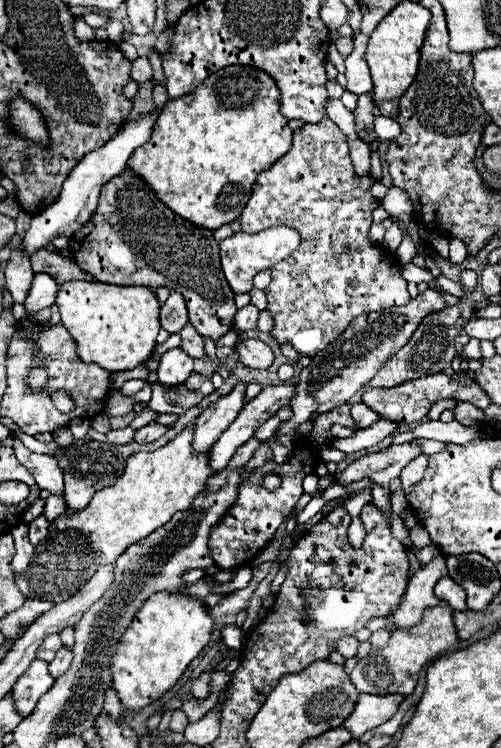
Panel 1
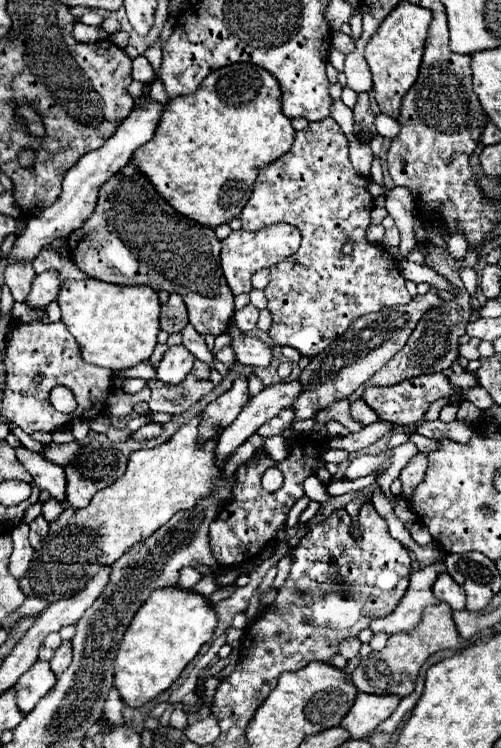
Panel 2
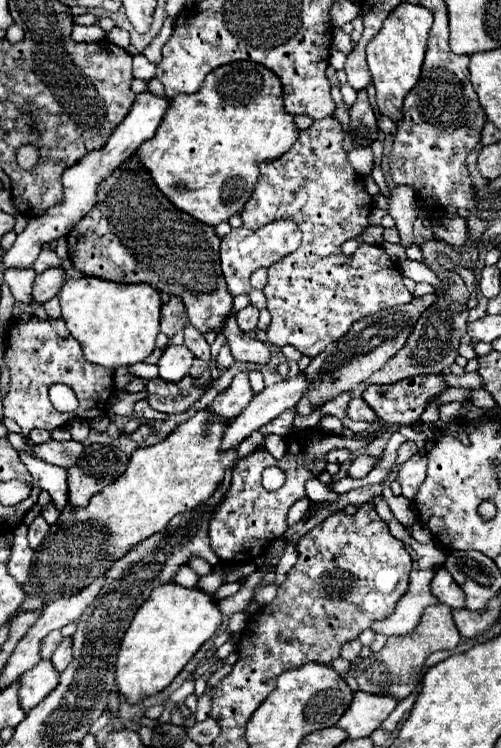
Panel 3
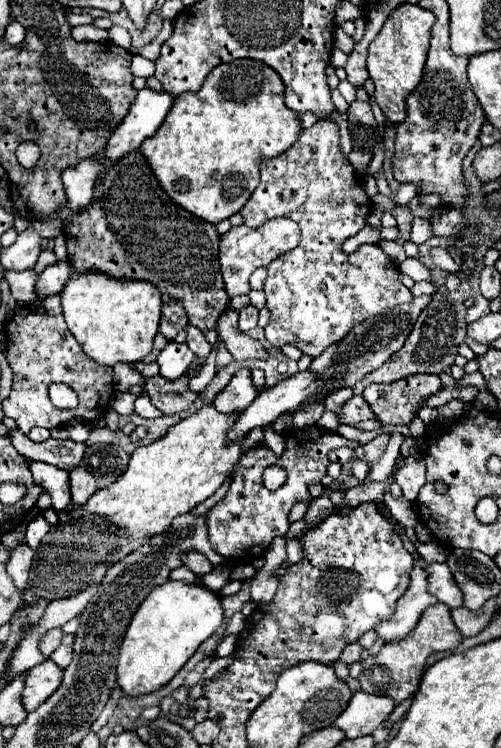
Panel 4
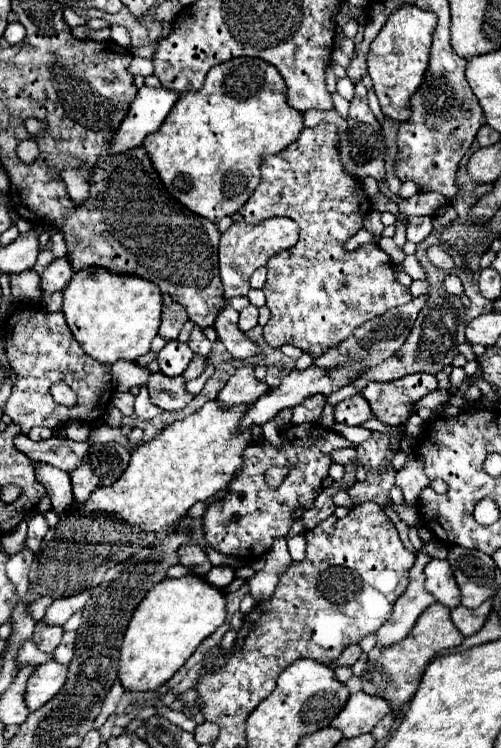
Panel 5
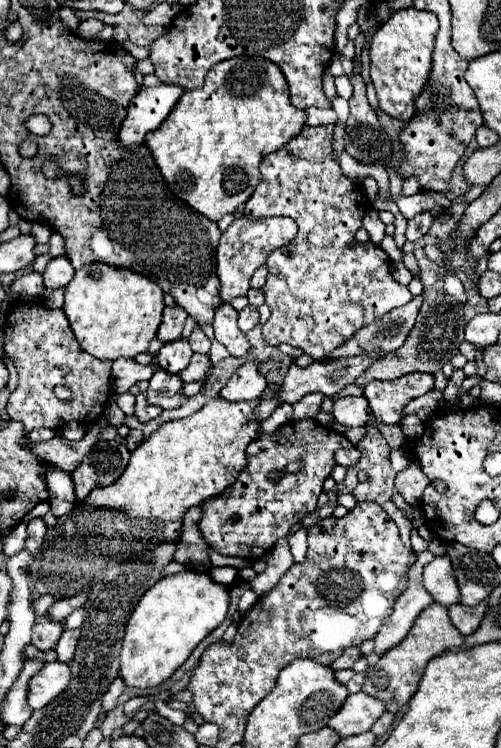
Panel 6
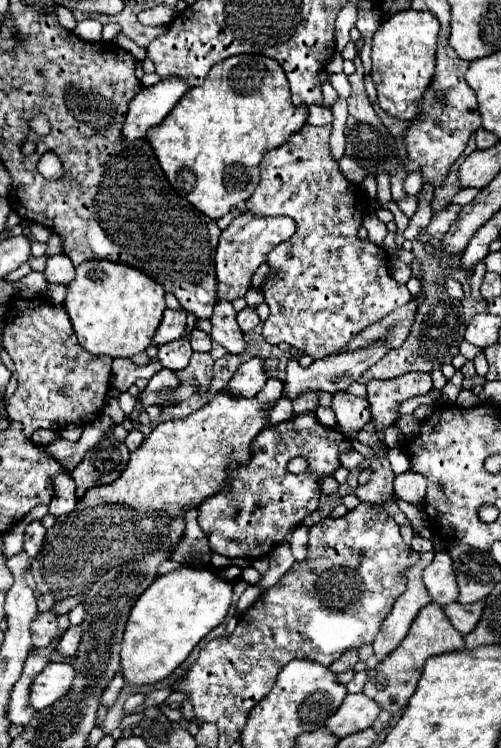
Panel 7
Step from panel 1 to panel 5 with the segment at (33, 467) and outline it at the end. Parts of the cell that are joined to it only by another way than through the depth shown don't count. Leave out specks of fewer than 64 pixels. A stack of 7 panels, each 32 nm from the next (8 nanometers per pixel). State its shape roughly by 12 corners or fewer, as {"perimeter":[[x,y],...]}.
{"perimeter":[[36,464],[52,510],[58,516],[74,504],[68,472]]}

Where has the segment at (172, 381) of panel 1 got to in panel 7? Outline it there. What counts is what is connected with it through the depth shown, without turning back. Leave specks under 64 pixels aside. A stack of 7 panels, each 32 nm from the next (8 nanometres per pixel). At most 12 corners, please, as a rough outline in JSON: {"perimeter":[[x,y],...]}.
{"perimeter":[[188,336],[162,344],[158,360],[170,370],[186,368],[192,356]]}

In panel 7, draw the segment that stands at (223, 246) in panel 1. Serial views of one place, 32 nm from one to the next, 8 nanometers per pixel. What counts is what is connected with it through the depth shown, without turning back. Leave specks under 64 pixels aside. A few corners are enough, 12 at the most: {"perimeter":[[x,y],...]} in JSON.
{"perimeter":[[240,212],[216,248],[218,298],[244,296],[290,216]]}

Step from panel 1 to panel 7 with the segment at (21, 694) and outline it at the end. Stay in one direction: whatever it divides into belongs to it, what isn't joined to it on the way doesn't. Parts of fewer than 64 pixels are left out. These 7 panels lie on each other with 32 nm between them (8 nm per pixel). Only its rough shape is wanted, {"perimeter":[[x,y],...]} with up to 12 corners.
{"perimeter":[[50,662],[34,680],[36,710],[66,696],[76,678],[70,664]]}

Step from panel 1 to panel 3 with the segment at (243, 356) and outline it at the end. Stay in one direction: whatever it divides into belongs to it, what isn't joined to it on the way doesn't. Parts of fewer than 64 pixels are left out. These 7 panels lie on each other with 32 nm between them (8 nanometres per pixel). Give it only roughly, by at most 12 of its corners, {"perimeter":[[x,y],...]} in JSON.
{"perimeter":[[236,314],[220,326],[226,344],[240,362],[268,362],[266,344],[240,332]]}

